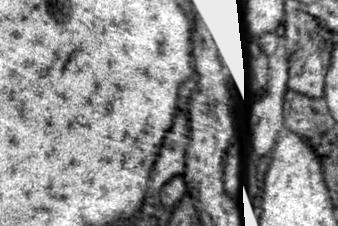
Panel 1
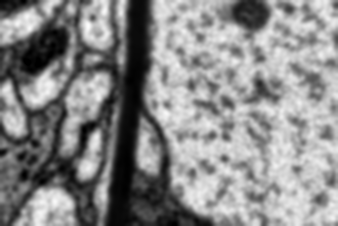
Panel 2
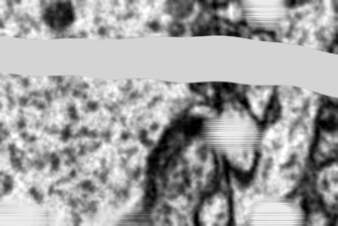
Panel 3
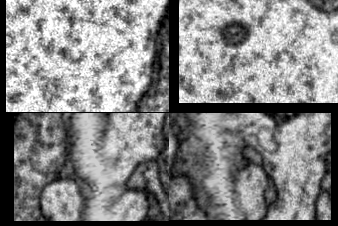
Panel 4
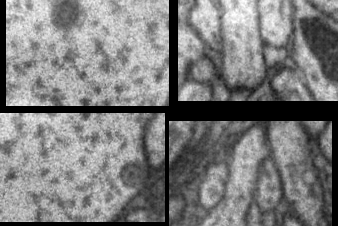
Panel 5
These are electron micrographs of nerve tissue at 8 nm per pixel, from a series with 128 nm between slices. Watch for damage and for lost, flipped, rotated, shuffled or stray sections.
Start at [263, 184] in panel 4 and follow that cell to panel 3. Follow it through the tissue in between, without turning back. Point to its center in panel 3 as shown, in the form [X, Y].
[259, 91]

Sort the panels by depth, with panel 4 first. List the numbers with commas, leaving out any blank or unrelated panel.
4, 3, 5, 2, 1

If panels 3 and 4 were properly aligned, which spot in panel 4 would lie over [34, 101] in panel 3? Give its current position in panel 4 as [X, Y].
[216, 83]

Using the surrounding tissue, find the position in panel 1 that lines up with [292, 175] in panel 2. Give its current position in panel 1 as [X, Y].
[14, 183]

